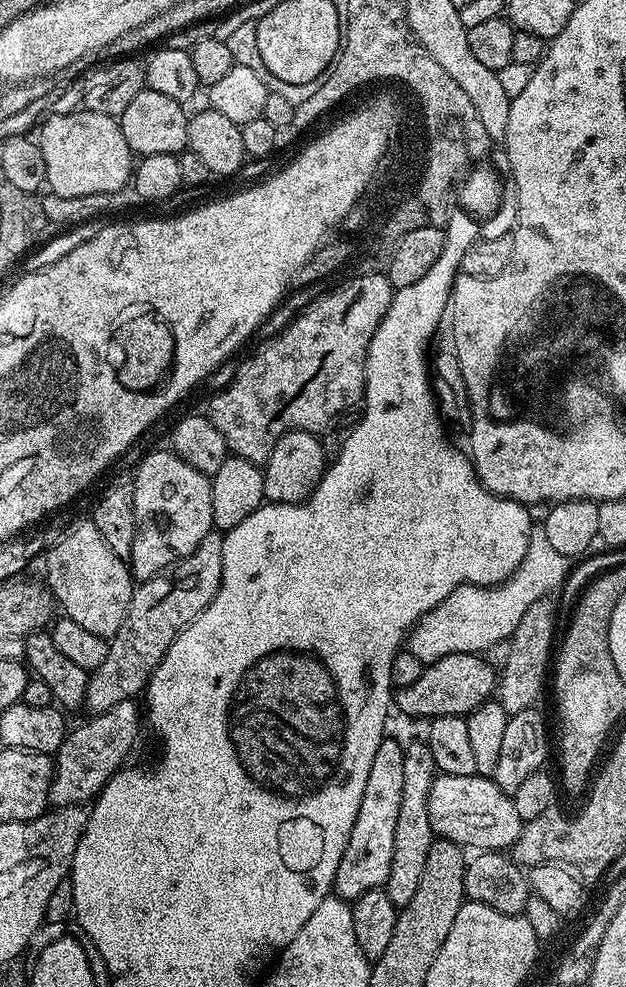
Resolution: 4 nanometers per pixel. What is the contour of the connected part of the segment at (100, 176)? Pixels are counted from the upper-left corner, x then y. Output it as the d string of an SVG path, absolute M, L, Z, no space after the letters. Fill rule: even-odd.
M75 111L61 116L49 116L39 125L38 143L42 150L42 158L46 158L47 187L54 195L63 198L78 198L82 195L116 194L123 184L131 181L134 171L134 154L126 142L120 129L117 117L93 112Z

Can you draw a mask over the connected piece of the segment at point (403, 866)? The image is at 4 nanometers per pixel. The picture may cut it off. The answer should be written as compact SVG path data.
M423 739L404 744L404 757L402 758L402 802L398 802L398 822L394 822L394 858L390 858L390 878L384 883L383 889L388 893L390 902L396 904L397 909L407 906L414 892L418 889L418 882L425 869L427 854L430 852L434 833L430 826L430 814L428 813L428 795L430 786L436 781L438 773L434 754L430 754L427 743Z

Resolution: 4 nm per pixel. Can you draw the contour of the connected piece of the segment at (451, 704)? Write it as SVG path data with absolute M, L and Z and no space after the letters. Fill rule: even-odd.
M459 652L438 662L427 665L422 670L418 682L405 688L395 689L395 711L405 712L408 716L462 716L467 717L478 706L493 699L497 691L498 672L484 661L483 655L474 652Z

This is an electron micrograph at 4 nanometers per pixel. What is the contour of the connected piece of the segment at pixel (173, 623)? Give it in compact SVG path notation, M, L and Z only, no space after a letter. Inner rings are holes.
M219 531L208 532L188 556L133 587L126 618L122 618L122 626L118 626L116 635L111 637L106 662L91 669L86 695L89 713L110 710L110 706L139 697L139 692L141 695L147 689L152 671L166 650L170 650L170 642L174 642L180 631L194 622L194 618L198 618L198 614L202 614L202 610L206 610L206 606L218 594L222 578L223 541L224 537Z

